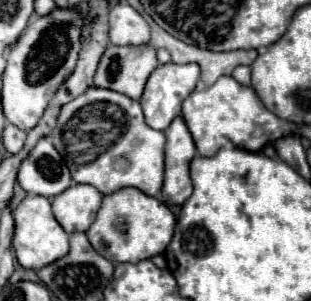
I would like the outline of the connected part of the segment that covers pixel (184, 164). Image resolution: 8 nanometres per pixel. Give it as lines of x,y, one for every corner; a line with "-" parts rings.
176,118
166,130
166,174
162,200
166,204
182,206
192,192
190,180
190,160
196,156
196,146
182,118

